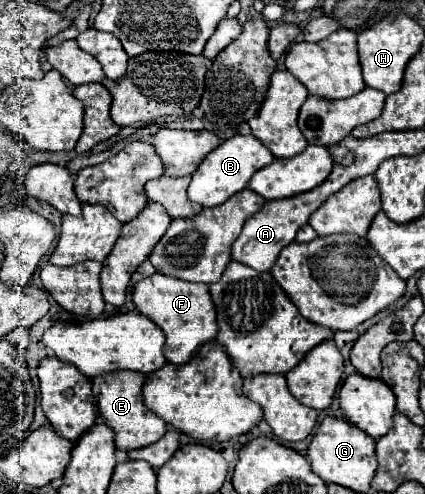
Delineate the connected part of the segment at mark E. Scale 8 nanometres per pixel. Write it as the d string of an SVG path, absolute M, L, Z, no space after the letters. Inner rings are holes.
M109 372L109 376L93 378L93 394L97 398L99 416L115 432L117 450L129 452L135 448L149 446L165 434L165 420L149 412L143 404L141 388L145 384L145 374L141 372Z

